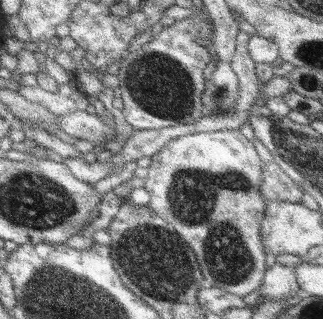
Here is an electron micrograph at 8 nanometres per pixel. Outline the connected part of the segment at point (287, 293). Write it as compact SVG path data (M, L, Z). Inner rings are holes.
M276 262L270 265L259 292L262 296L261 301L279 299L286 303L302 298L304 291L297 278L297 267L285 266Z

